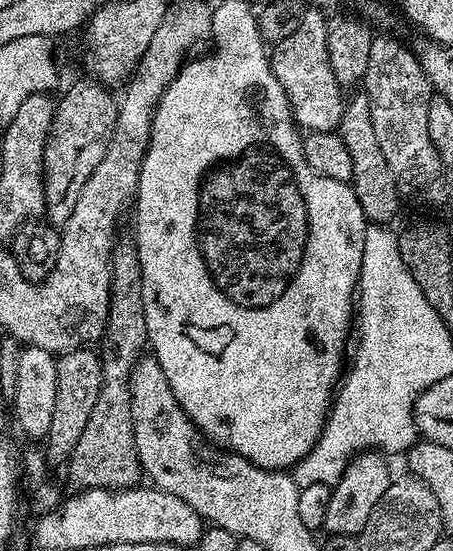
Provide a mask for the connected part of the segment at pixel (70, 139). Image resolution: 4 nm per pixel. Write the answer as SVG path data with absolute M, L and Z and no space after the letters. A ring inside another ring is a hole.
M94 79L86 80L69 86L67 94L58 98L49 139L45 143L45 217L56 227L64 225L69 215L73 215L73 207L77 207L77 199L81 199L81 191L85 191L89 175L93 175L93 171L97 171L97 163L105 159L119 114L116 94L111 94L114 92L108 86Z

